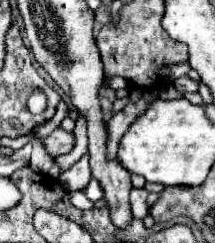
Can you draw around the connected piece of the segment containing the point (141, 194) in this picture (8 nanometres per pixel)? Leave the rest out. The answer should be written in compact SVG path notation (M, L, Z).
M133 188L131 190L131 210L135 218L145 218L149 214L149 206L147 206L147 190L145 188Z

